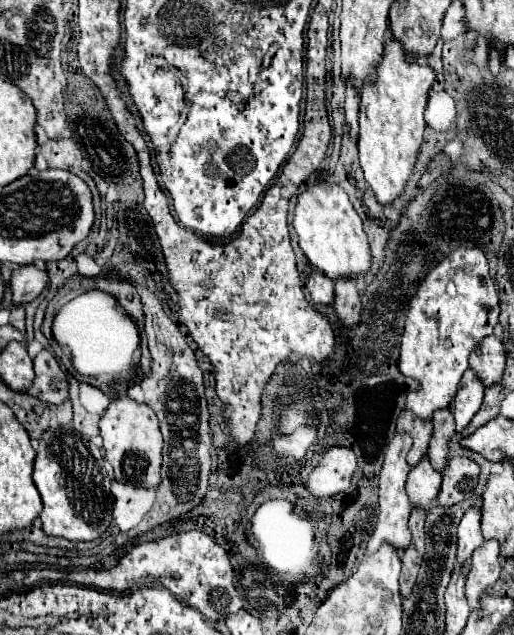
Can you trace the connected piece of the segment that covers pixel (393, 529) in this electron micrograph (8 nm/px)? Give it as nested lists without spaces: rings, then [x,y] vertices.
[[[395,435],[387,447],[385,461],[383,461],[383,467],[379,473],[379,515],[377,515],[375,531],[367,543],[367,553],[375,553],[375,549],[381,547],[383,541],[389,541],[397,551],[405,551],[411,545],[411,531],[407,527],[411,505],[409,505],[407,493],[405,493],[405,481],[407,481],[407,473],[409,473],[405,455],[409,449],[411,449],[411,437],[407,437],[407,435]]]

